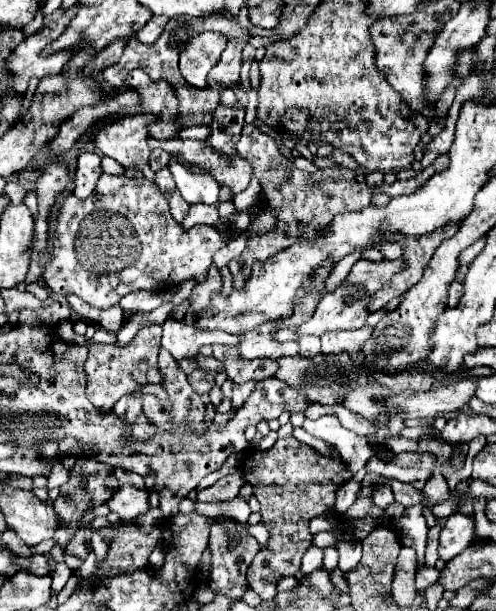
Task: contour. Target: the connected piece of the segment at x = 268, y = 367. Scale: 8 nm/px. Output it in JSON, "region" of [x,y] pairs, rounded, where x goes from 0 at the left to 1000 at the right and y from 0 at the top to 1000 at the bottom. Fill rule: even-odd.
{"region":[[[431,566],[431,586],[440,586],[460,609],[460,619],[476,628],[492,625],[524,625],[544,619],[560,606],[556,589],[492,589],[476,566]]]}

